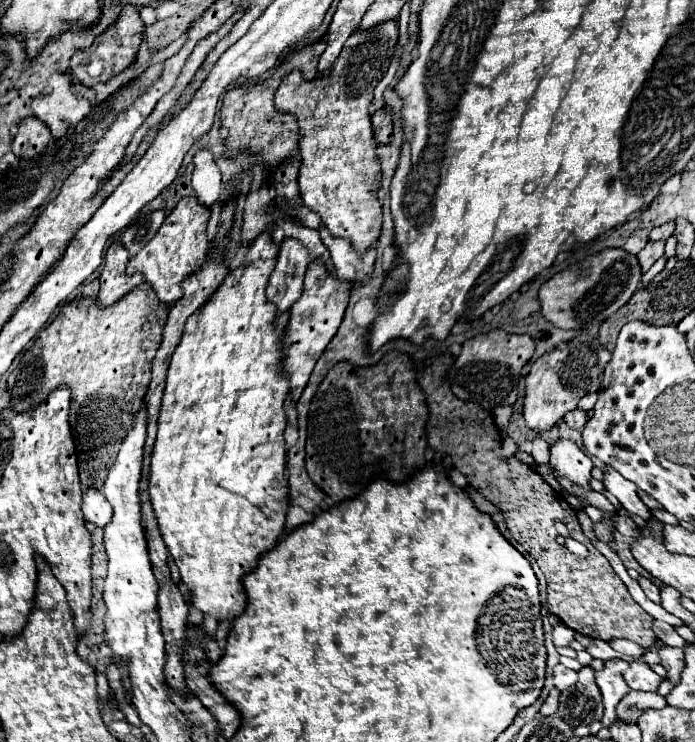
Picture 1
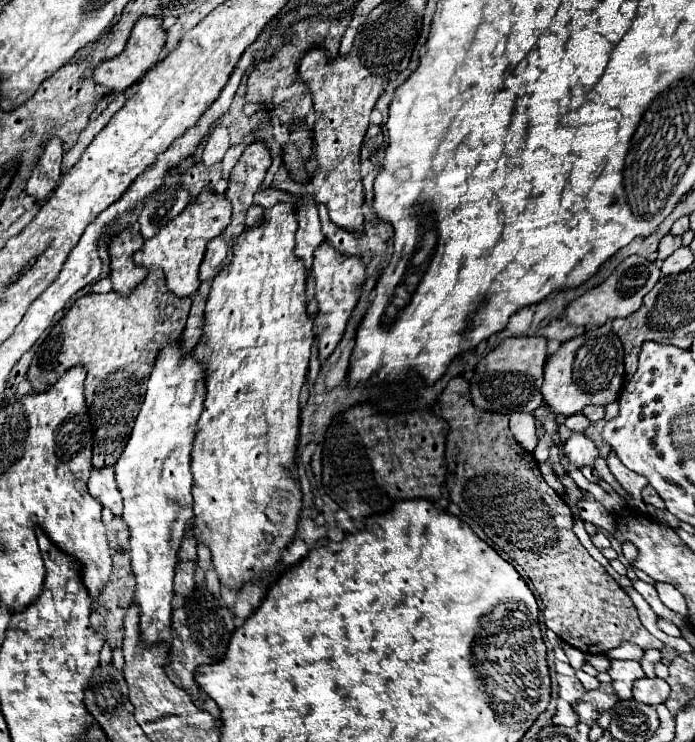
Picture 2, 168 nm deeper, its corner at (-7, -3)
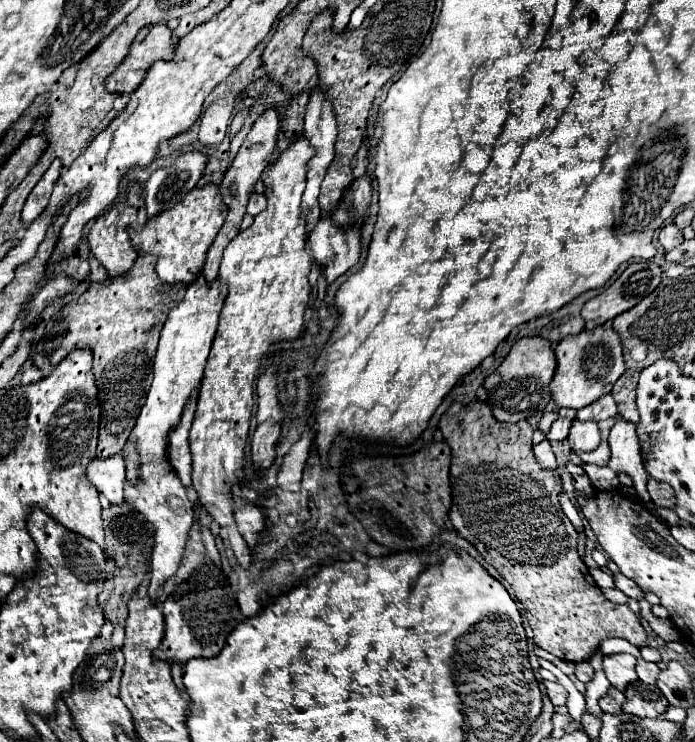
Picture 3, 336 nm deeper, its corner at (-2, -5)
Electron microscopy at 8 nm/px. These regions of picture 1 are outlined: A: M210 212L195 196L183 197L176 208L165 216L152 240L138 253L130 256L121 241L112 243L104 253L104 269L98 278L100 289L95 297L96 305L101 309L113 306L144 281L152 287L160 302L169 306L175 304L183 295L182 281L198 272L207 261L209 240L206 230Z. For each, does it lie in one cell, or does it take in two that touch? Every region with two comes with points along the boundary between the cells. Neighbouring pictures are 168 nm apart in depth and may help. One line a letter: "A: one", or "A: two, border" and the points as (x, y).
A: two, border (130, 256), (126, 263), (125, 272), (127, 274), (138, 272), (145, 280)

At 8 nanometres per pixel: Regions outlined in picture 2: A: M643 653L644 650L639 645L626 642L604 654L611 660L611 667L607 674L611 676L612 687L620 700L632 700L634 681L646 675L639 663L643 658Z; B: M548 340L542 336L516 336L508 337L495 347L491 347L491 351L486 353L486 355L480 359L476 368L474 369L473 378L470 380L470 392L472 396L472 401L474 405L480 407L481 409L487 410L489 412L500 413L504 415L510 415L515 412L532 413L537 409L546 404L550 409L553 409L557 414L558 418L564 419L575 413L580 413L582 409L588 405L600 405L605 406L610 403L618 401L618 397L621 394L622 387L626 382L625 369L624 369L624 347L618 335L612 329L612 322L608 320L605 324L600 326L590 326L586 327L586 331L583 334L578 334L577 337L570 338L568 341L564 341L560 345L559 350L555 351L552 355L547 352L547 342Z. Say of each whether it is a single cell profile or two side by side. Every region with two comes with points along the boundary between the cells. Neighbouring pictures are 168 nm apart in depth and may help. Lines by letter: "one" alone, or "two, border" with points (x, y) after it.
A: two, border (611, 660), (615, 658), (636, 659), (639, 661)
B: two, border (549, 355), (544, 364), (540, 387), (544, 403)

